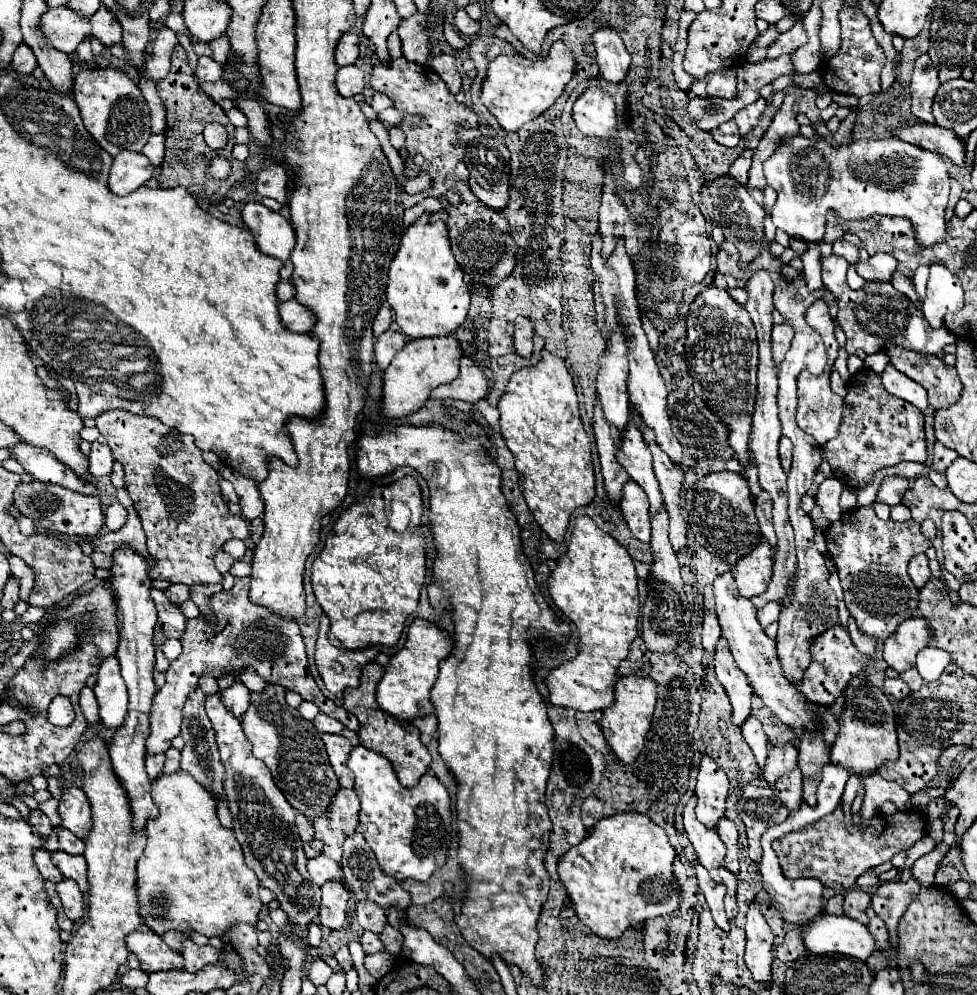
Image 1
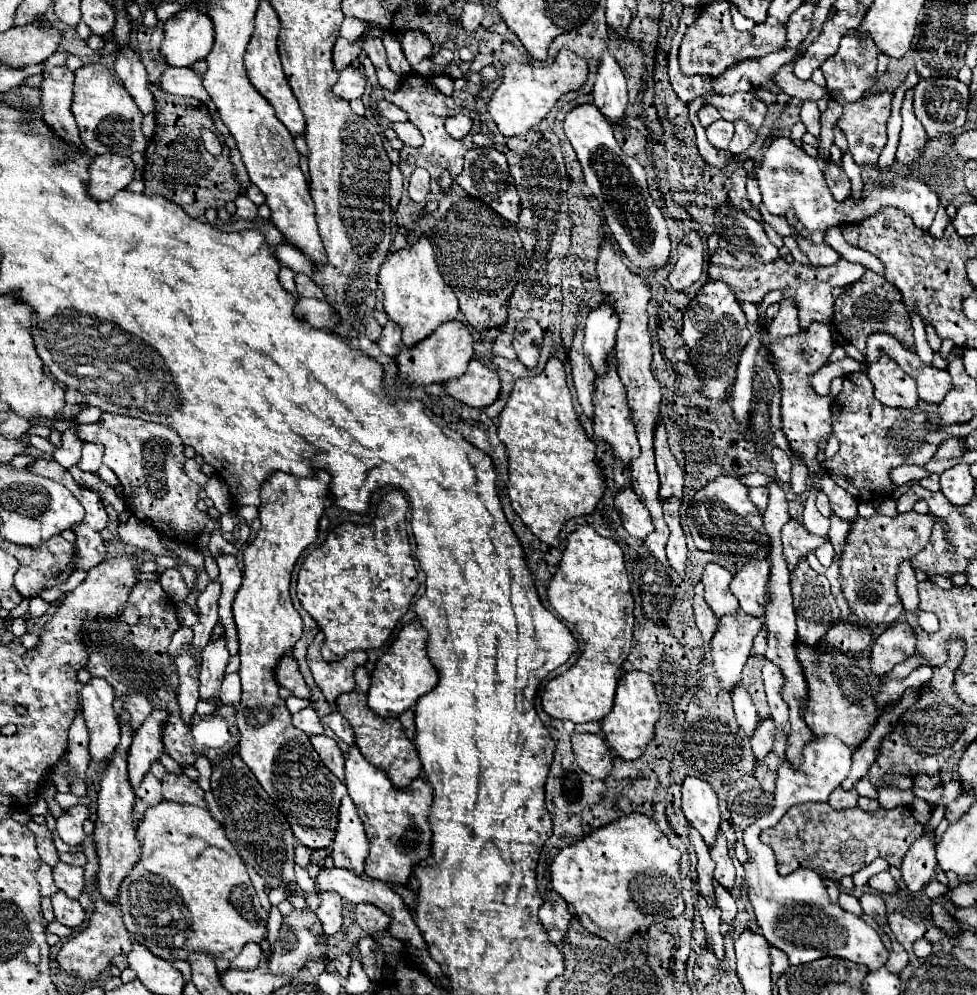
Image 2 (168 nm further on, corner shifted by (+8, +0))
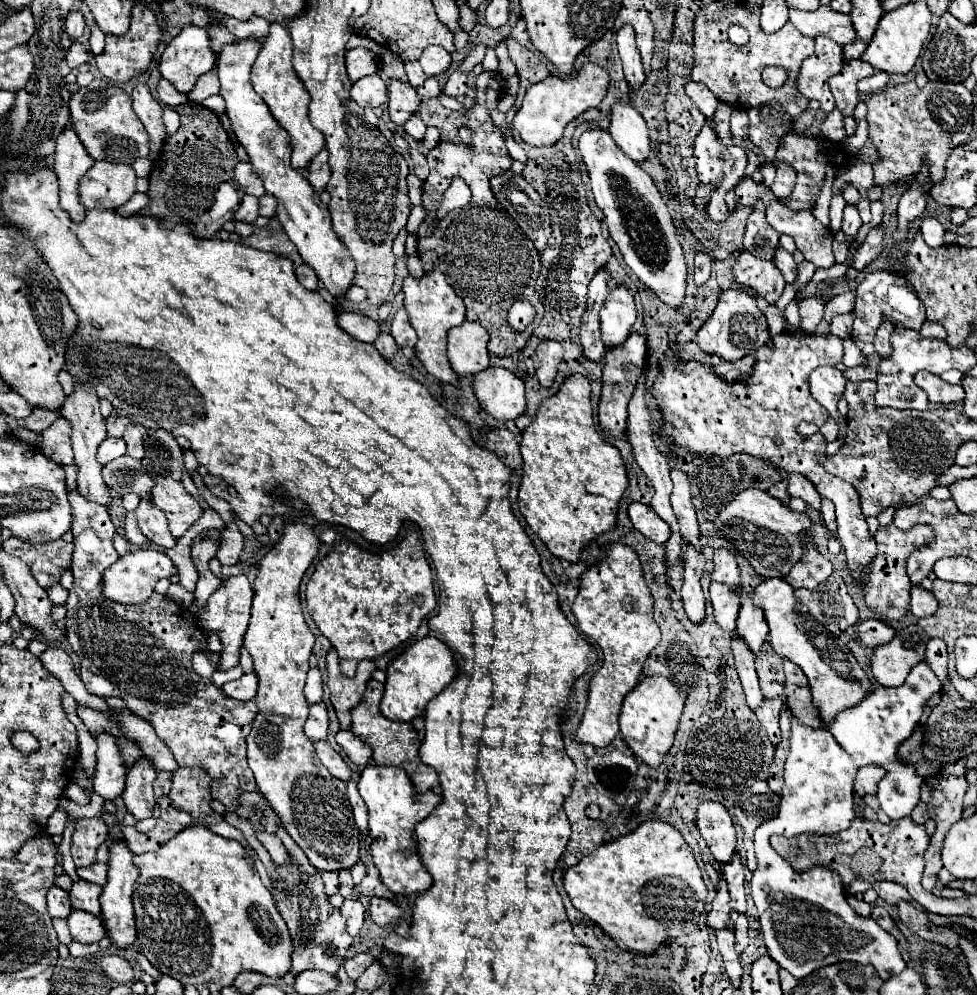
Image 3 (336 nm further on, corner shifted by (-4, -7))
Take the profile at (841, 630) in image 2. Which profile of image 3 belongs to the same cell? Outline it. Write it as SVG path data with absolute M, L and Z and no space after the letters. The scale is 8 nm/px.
M867 619L857 627L857 633L863 645L877 647L877 645L891 641L891 637L895 635L895 629L881 619Z

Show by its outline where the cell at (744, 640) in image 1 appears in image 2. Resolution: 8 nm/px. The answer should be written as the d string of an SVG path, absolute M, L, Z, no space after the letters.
M707 564L701 582L705 586L705 602L709 604L709 608L713 610L713 614L717 618L737 614L739 604L737 604L735 596L729 590L731 572L727 572L719 564Z

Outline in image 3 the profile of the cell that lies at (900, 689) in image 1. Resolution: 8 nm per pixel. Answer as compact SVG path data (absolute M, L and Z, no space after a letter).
M931 639L927 643L927 655L925 655L935 671L935 675L941 679L941 683L947 683L947 645L943 639Z

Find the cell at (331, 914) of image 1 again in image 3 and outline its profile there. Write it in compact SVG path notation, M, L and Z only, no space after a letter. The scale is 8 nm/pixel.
M345 899L343 907L341 907L341 913L345 915L347 919L347 931L349 935L357 935L363 927L363 921L365 921L365 907L361 901L353 901L353 899Z

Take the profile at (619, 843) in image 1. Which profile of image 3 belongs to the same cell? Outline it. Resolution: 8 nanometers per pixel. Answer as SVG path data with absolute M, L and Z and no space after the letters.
M645 821L625 837L601 845L597 851L587 855L587 859L581 859L581 863L565 871L563 885L571 903L585 917L595 921L621 949L641 955L651 955L659 945L693 933L705 909L707 897L707 885L701 877L701 869L697 867L689 843L675 827L661 821Z

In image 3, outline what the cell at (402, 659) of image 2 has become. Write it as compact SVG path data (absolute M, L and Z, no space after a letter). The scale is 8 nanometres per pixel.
M423 637L409 645L405 653L401 653L387 667L387 683L385 695L381 699L381 713L393 721L413 721L417 715L425 711L425 705L443 691L447 683L451 683L457 675L457 665L451 649L441 643L437 637Z

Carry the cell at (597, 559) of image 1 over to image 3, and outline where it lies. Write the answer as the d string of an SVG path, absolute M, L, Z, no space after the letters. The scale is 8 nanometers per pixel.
M623 543L609 545L607 557L599 565L593 565L583 573L581 589L579 589L579 595L573 603L573 615L577 619L581 633L587 635L591 641L595 641L599 645L599 649L603 651L603 665L595 673L595 677L589 685L587 709L583 713L583 719L581 719L581 725L575 733L575 739L579 743L589 743L593 747L607 747L615 739L615 735L619 733L619 713L621 713L623 699L639 683L639 679L643 675L643 663L661 639L659 625L653 619L651 591L645 583L643 569L641 569L641 563L637 559L637 553L629 545L623 545Z

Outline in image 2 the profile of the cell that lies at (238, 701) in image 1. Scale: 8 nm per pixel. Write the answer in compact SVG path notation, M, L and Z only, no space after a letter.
M227 674L225 676L219 698L221 698L221 704L233 704L233 706L239 704L239 700L241 700L241 682L239 682L237 674Z

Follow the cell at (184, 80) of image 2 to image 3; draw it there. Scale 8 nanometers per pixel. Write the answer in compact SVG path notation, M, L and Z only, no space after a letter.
M167 79L159 81L157 95L165 107L177 107L187 101L187 95L179 95L179 91L175 91L175 87L171 87L171 83L167 83Z

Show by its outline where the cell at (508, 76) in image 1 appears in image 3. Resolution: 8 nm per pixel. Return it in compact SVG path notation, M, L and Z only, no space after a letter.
M585 63L579 75L573 79L559 79L551 75L545 81L531 85L525 93L523 105L515 113L513 129L527 145L533 145L533 147L555 145L563 137L563 129L567 127L567 123L571 123L581 113L585 113L591 107L597 107L603 101L603 97L607 95L609 79L611 77L605 69L601 69L595 63Z

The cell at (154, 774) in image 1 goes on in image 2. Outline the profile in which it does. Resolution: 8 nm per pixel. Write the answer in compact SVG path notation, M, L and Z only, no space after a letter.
M147 772L139 784L139 788L135 790L135 822L141 822L143 818L143 812L151 806L151 804L157 804L159 800L163 800L161 796L161 782L151 774Z

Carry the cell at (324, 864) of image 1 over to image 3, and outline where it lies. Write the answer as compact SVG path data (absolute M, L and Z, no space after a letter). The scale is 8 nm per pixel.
M369 831L365 835L365 842L367 845L367 853L365 855L366 875L359 885L359 895L363 897L385 897L385 899L395 899L395 895L381 883L377 868L372 862L370 855L370 846L372 839Z

